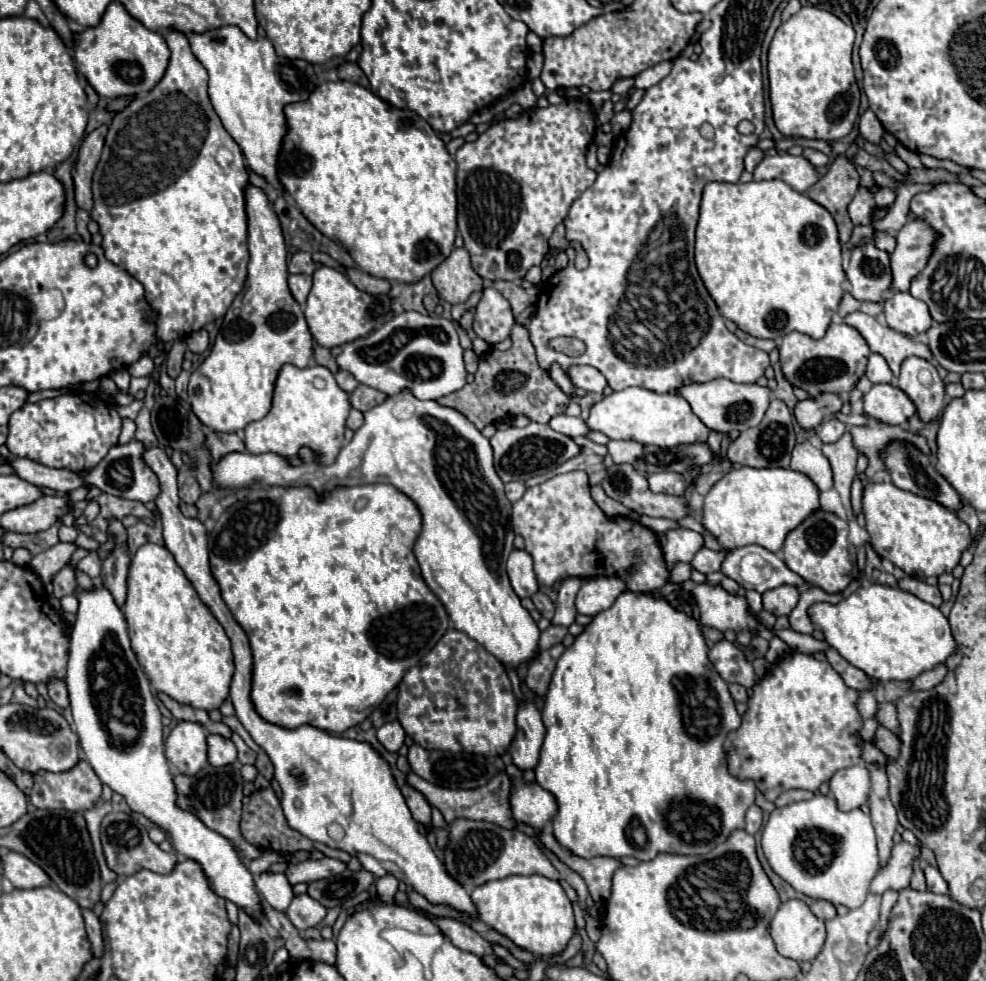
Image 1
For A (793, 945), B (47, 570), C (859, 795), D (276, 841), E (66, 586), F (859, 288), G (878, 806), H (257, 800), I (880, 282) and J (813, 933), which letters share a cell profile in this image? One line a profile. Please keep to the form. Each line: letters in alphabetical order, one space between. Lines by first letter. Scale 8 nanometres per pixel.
A J
B
C
D H
E
F I
G

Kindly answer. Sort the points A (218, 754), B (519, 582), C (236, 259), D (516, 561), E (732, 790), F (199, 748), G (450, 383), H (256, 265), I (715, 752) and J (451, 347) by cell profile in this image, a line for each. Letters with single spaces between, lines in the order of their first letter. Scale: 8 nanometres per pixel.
A
B D
C
E I
F
G J
H

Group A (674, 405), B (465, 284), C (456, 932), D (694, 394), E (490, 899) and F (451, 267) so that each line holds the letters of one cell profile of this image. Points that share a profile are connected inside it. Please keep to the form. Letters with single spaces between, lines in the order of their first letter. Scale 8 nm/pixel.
A
B F
C
D
E

